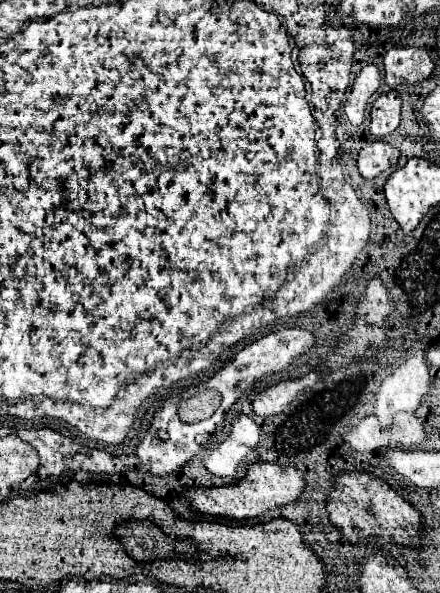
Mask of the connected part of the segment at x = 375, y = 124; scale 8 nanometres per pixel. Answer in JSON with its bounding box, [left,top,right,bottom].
[371,89,401,139]

